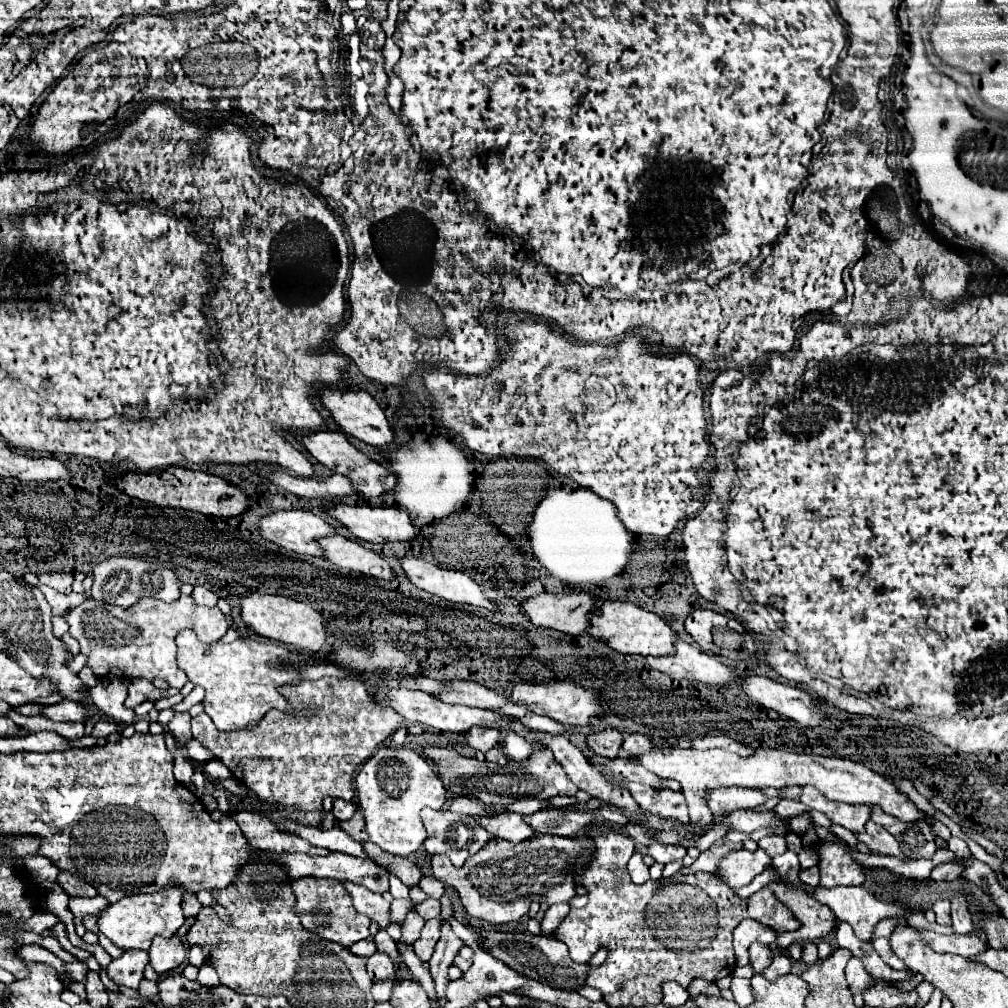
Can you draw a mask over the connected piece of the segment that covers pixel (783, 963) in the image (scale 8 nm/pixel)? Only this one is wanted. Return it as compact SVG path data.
M775 952L771 966L763 972L763 976L767 976L767 980L773 982L773 980L777 980L779 976L789 974L789 972L791 972L791 966L793 966L793 960L791 960L785 952Z

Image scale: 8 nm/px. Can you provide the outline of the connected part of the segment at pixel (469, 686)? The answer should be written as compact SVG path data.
M455 682L439 698L449 704L465 704L465 706L487 708L487 710L499 710L509 702L505 696L477 682Z

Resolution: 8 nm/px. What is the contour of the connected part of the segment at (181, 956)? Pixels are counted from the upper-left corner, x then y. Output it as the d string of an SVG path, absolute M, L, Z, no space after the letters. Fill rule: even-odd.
M177 936L171 938L153 938L153 944L149 948L149 964L153 966L153 970L157 974L175 970L177 966L181 966L187 958L185 946L181 944L181 940Z

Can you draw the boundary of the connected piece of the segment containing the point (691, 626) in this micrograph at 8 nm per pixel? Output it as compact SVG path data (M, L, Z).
M713 610L691 612L689 618L685 620L685 628L703 650L713 652L713 654L719 652L719 648L715 648L715 644L711 640L713 628L731 628L731 630L737 630L737 632L745 632L745 626L739 620L727 618L725 614L719 614L719 612L713 612Z

